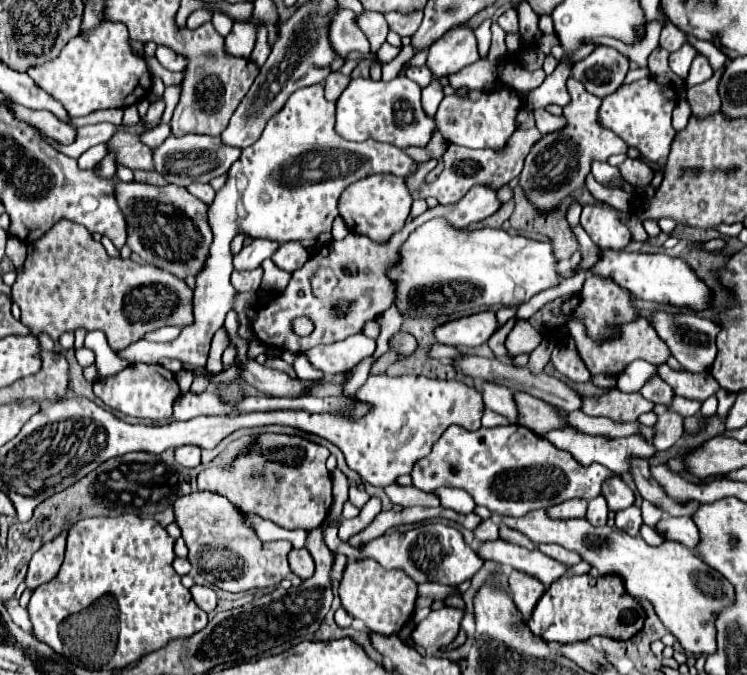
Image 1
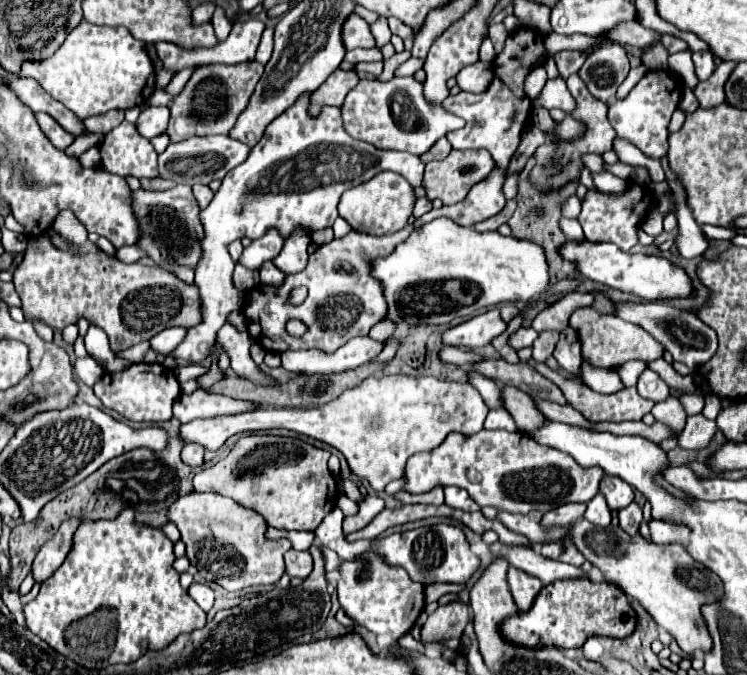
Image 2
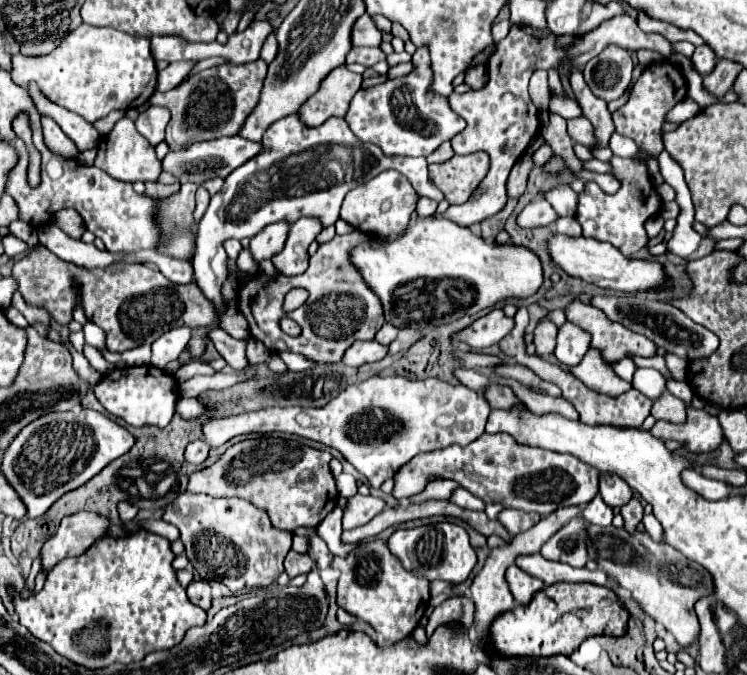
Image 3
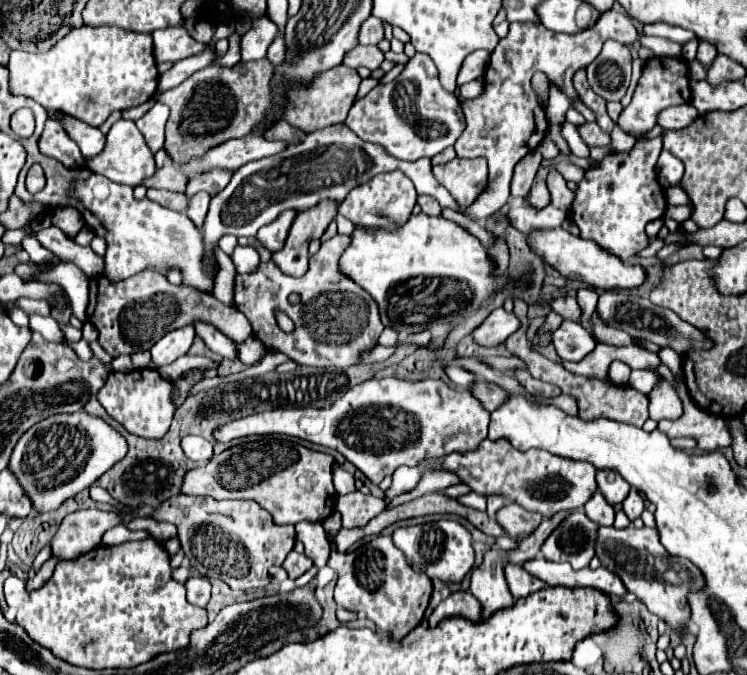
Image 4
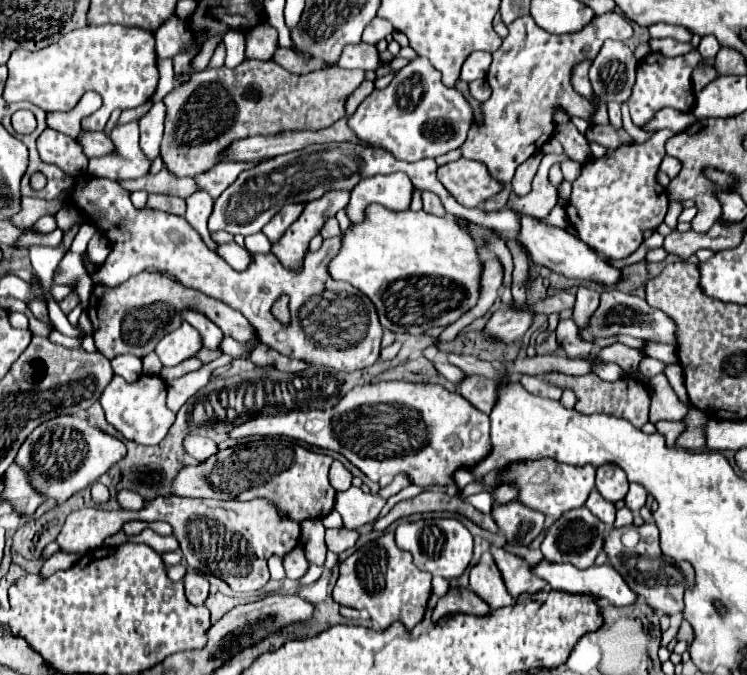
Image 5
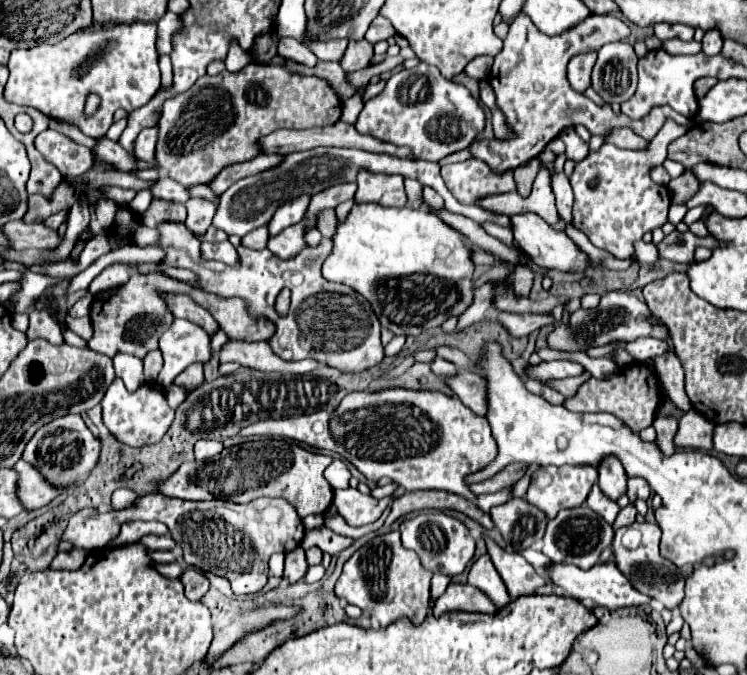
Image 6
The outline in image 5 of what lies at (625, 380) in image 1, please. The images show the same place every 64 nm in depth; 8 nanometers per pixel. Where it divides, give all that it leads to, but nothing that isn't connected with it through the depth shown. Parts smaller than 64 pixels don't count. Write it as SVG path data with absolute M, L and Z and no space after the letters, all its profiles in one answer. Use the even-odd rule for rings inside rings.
M604 364L604 366L598 366L594 372L596 372L602 380L610 380L610 382L614 382L614 380L626 376L626 372L624 372L622 368L618 368L616 364Z

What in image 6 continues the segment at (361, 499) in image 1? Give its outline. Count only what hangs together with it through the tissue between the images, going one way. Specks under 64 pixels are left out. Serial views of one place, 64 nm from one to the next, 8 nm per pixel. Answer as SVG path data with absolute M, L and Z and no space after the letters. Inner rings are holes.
M334 460L334 462L326 468L324 476L326 476L326 480L330 482L330 486L332 486L334 490L338 490L338 488L348 488L350 472L348 472L348 468L346 468L346 464L344 464L342 460Z

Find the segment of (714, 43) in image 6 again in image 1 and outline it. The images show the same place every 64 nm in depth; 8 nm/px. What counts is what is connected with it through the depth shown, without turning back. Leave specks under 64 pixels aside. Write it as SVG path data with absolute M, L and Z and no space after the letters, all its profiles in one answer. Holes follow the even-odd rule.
M696 56L694 62L692 62L692 66L690 66L690 72L688 72L686 80L684 80L684 86L690 88L690 86L696 86L696 84L702 84L702 82L708 80L712 74L714 74L714 70L710 68L708 60L706 60L704 56Z

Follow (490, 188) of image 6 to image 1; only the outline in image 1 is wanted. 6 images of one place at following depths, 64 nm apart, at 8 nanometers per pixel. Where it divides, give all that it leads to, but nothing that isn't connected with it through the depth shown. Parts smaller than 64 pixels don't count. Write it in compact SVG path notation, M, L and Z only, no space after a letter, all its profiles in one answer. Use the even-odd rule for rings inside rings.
M516 130L508 140L506 148L502 152L496 152L496 150L470 150L470 148L464 148L464 146L458 146L458 144L448 144L446 152L442 154L442 160L444 160L444 170L442 174L436 178L434 184L424 184L424 176L426 176L426 170L432 170L436 166L436 160L428 160L428 162L418 162L418 170L414 174L408 174L404 178L410 194L414 198L428 198L428 196L434 196L438 202L442 204L452 204L452 202L458 202L472 186L476 184L482 184L482 186L490 186L492 190L498 190L502 188L504 184L508 184L512 178L516 178L522 170L522 164L524 164L524 154L528 154L528 148L532 148L532 144L536 142L536 138L540 138L542 134L538 130Z

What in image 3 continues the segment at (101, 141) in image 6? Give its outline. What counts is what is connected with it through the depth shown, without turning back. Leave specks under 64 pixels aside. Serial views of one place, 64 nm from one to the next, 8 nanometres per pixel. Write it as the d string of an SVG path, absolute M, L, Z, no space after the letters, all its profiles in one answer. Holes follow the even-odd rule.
M30 82L26 86L26 92L30 94L36 110L44 116L50 116L52 120L58 122L58 126L74 140L74 144L78 146L78 150L86 150L86 148L96 148L100 142L100 134L96 134L96 130L92 128L90 122L84 122L84 118L80 118L78 114L54 104L52 100L48 100L42 90L38 88L36 82Z

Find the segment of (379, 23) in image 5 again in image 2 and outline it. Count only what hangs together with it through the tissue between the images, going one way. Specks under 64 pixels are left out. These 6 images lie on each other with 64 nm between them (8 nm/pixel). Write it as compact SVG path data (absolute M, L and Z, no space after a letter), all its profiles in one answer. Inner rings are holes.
M350 14L342 24L342 44L346 50L374 46L374 38L368 30L368 22L362 20L358 14Z

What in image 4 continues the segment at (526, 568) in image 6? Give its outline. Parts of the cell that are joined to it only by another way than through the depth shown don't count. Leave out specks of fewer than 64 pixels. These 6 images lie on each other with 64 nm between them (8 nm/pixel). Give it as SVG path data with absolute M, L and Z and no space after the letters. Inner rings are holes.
M508 564L508 566L504 568L504 572L506 572L508 588L510 588L510 592L512 592L512 596L514 596L516 600L526 598L526 596L530 596L532 592L538 592L538 590L546 588L546 584L544 584L540 578L534 578L532 574L524 572L524 568L518 566L518 564Z

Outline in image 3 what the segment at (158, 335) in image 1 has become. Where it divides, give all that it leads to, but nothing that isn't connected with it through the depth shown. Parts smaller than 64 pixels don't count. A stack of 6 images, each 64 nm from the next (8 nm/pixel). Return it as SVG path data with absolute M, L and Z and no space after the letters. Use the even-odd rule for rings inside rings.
M172 328L164 332L152 344L152 366L164 368L168 362L176 360L184 350L184 346L188 344L190 334L192 334L192 328Z

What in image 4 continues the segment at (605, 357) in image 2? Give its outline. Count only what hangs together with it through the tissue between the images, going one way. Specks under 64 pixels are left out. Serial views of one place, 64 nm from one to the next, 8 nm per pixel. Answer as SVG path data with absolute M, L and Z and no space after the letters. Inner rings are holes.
M570 296L554 300L554 302L552 302L552 310L554 310L554 312L558 312L564 320L580 322L580 318L582 318L582 310L580 310L580 306L578 306L576 298L570 298ZM594 312L590 316L590 326L594 332L594 340L602 342L602 344L610 344L610 346L640 346L640 338L634 338L630 334L624 334L624 330L618 330L614 326L604 324L604 320L600 318L598 312Z

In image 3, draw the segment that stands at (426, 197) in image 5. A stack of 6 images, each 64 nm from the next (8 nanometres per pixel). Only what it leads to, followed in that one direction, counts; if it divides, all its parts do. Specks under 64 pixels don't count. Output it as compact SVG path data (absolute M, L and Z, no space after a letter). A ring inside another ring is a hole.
M420 198L418 200L418 206L416 206L416 214L420 216L420 218L424 218L424 216L432 216L434 212L436 212L436 206L438 206L438 202L436 200L430 200L430 198Z

